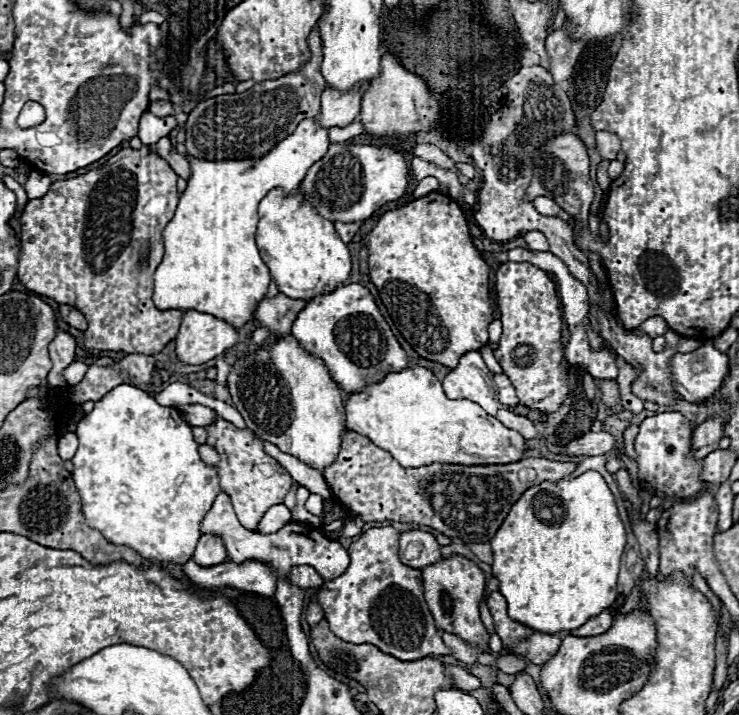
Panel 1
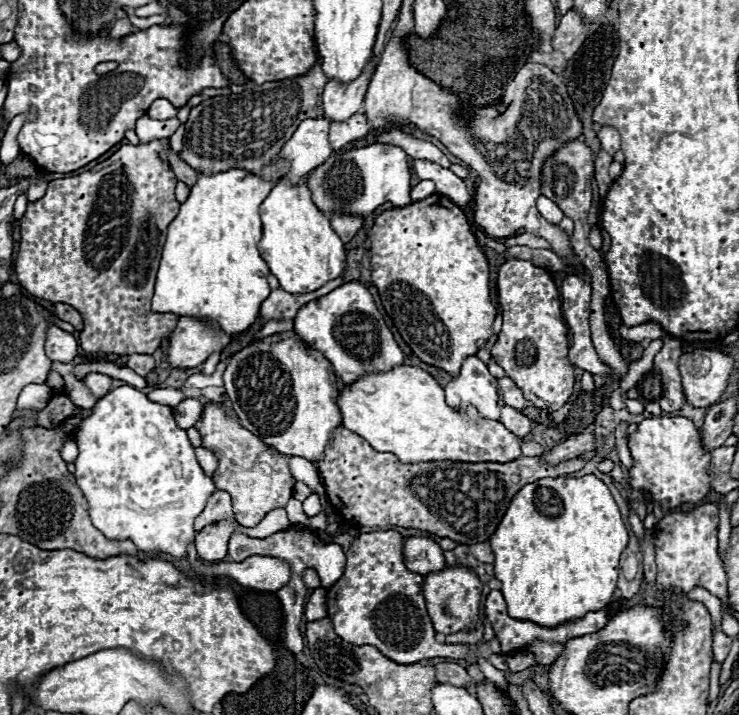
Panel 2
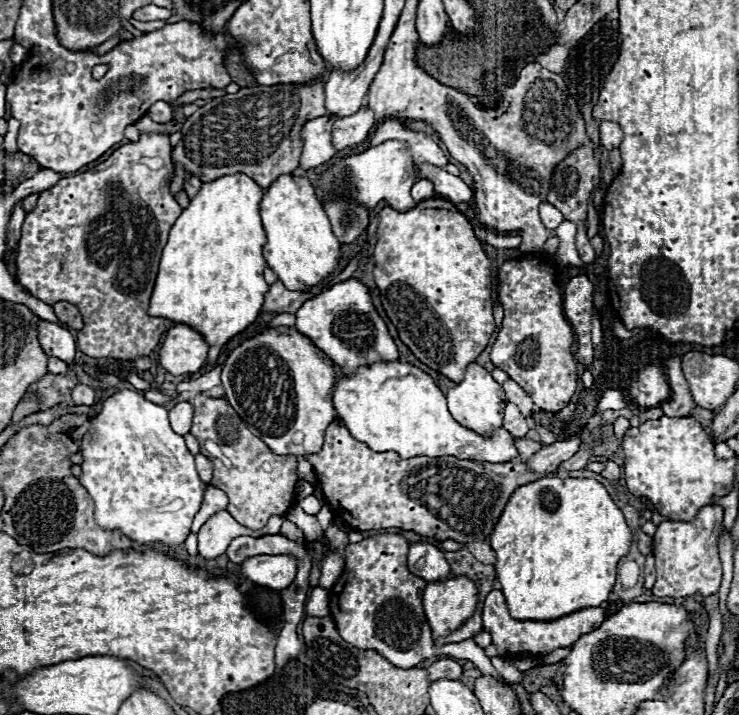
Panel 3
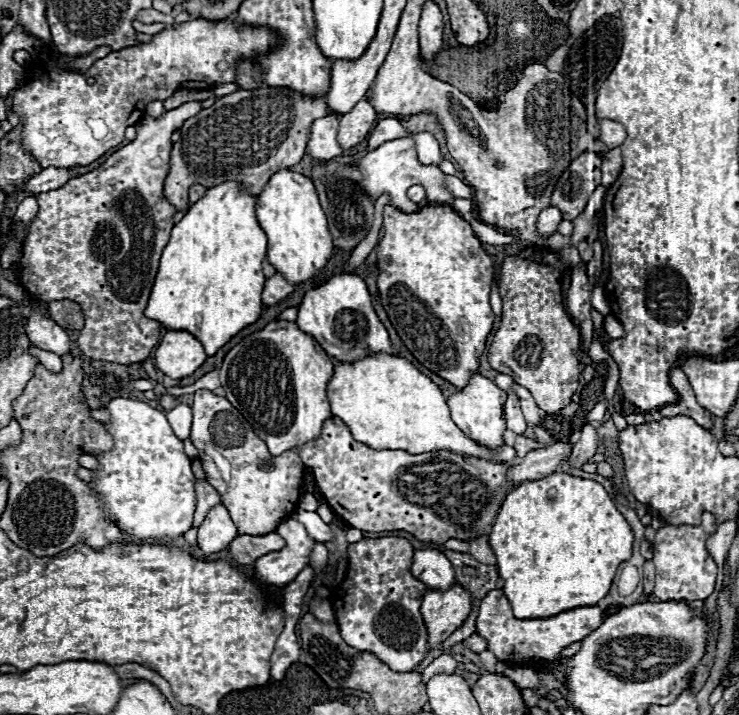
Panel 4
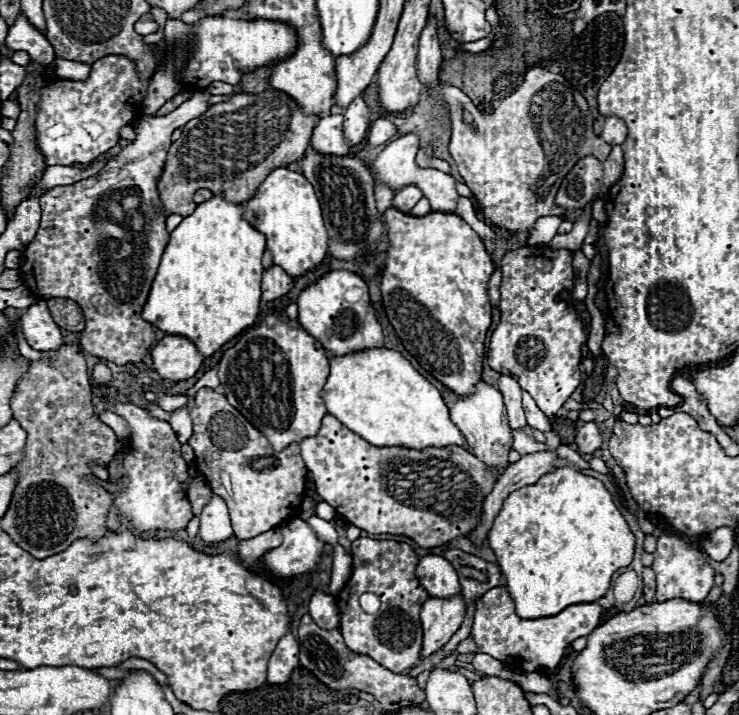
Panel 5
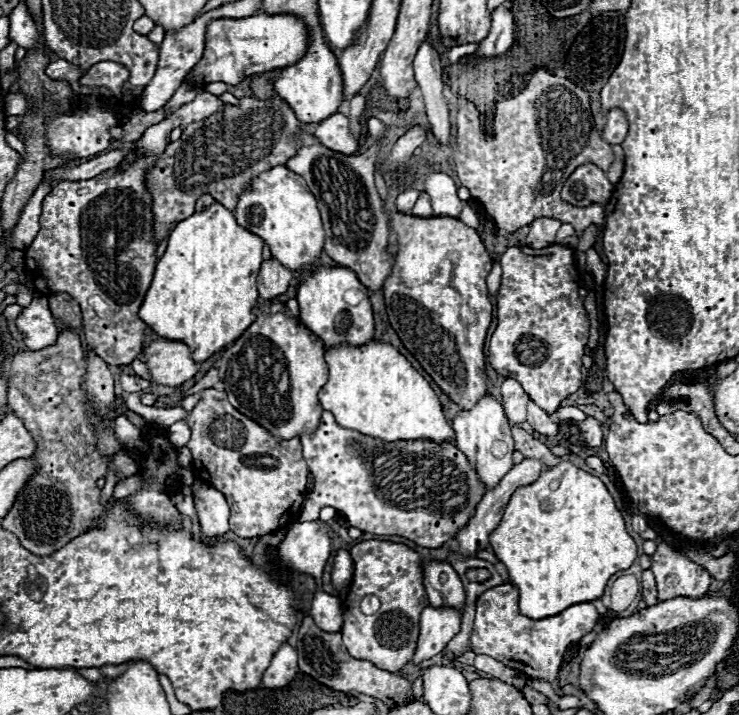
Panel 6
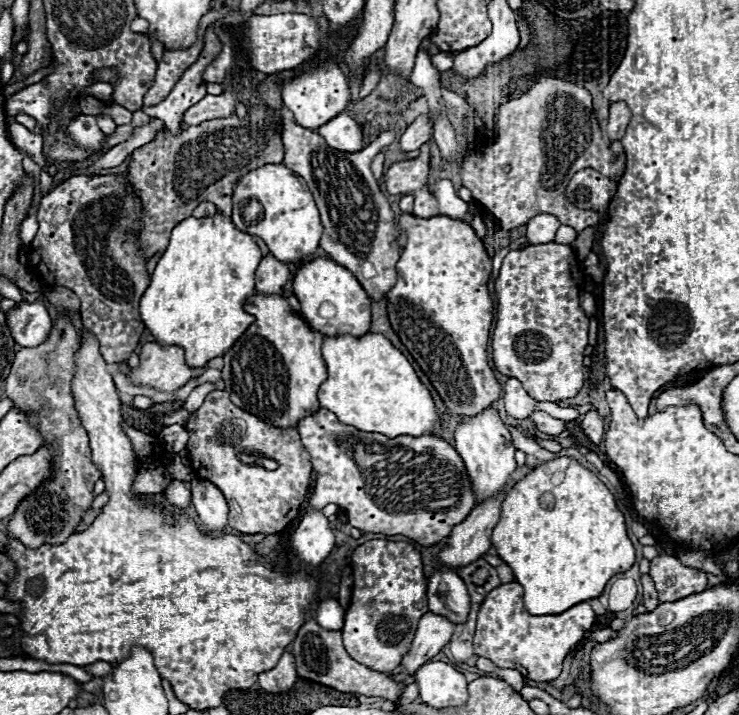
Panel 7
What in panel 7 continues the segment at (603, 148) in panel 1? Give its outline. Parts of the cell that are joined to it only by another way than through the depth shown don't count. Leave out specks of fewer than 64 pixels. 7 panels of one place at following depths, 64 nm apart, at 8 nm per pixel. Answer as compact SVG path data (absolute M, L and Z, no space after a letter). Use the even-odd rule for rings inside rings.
M614 102L610 106L610 118L606 126L606 134L610 140L620 140L626 132L626 126L630 122L630 108L626 102Z

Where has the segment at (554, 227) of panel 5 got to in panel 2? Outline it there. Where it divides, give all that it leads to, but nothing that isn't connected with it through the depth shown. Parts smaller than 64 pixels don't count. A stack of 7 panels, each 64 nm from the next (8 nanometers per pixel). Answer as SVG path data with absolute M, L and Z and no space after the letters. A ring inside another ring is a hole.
M540 196L540 198L536 200L536 206L538 206L540 214L542 214L550 224L560 224L560 222L562 222L564 214L562 214L562 210L560 210L552 200Z

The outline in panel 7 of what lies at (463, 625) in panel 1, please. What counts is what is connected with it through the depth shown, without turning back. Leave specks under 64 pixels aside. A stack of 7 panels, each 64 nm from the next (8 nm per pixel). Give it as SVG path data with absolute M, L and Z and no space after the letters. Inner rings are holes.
M432 612L424 614L418 622L412 646L404 654L400 666L404 668L404 674L414 676L414 672L426 664L432 656L436 656L452 638L456 624L446 620L444 616L436 616Z

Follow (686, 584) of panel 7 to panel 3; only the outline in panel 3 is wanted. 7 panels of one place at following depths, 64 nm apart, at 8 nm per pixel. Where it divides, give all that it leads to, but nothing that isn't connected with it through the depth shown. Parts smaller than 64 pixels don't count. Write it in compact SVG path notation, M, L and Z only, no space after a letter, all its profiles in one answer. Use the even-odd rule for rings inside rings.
M704 506L694 522L662 522L654 534L654 544L652 552L656 558L656 584L652 588L654 596L668 596L668 598L694 598L696 594L700 596L710 596L716 594L722 582L722 566L716 550L716 542L720 536L720 524L722 524L722 508L720 506Z

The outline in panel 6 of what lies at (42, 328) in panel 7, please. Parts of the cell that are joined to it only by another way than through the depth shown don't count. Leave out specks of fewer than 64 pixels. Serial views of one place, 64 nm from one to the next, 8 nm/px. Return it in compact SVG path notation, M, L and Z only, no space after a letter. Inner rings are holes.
M44 294L34 296L32 304L22 308L16 318L16 328L28 346L28 350L40 350L56 342L58 328L48 308L48 298Z

